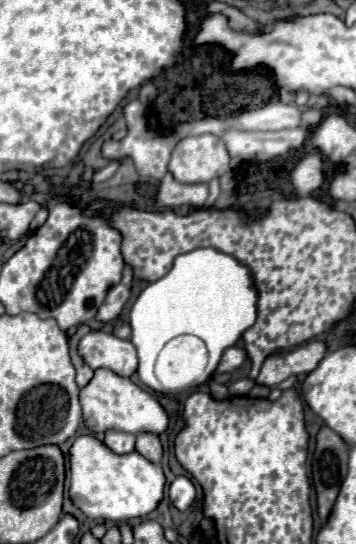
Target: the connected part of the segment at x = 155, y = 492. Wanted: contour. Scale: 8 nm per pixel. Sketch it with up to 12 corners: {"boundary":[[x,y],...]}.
{"boundary":[[94,435],[70,447],[70,499],[90,519],[130,521],[164,473]]}

